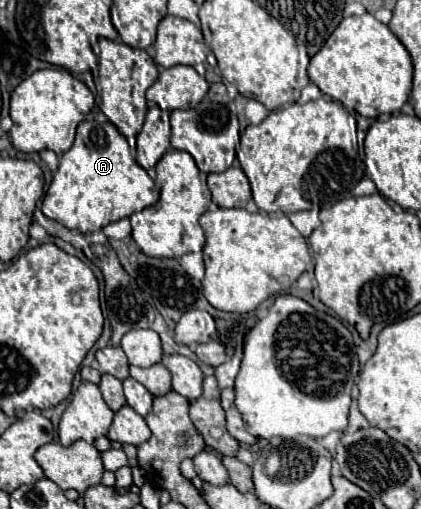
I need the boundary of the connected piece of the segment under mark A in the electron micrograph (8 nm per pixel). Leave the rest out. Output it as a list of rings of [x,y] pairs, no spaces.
[[[82,121],[78,125],[74,145],[60,158],[58,170],[54,173],[50,189],[42,201],[42,213],[48,219],[54,219],[68,229],[78,229],[82,233],[90,233],[90,231],[100,231],[108,223],[120,221],[124,217],[130,217],[136,211],[142,211],[142,209],[156,204],[159,197],[160,193],[158,193],[154,181],[136,163],[134,155],[128,149],[126,137],[110,121],[106,121],[106,123]]]

